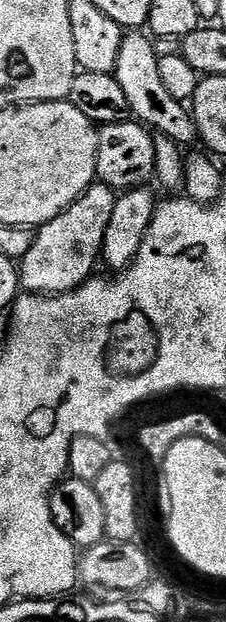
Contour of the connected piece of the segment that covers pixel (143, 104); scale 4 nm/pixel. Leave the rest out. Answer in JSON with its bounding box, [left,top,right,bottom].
[115,32,198,148]

